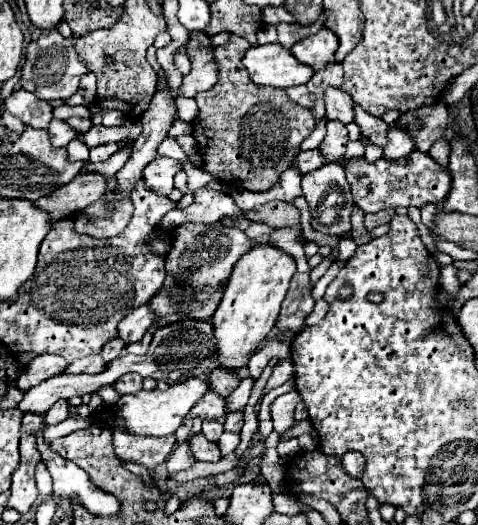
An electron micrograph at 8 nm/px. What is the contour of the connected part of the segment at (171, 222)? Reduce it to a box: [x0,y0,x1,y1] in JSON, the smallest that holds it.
[162,189,240,227]

